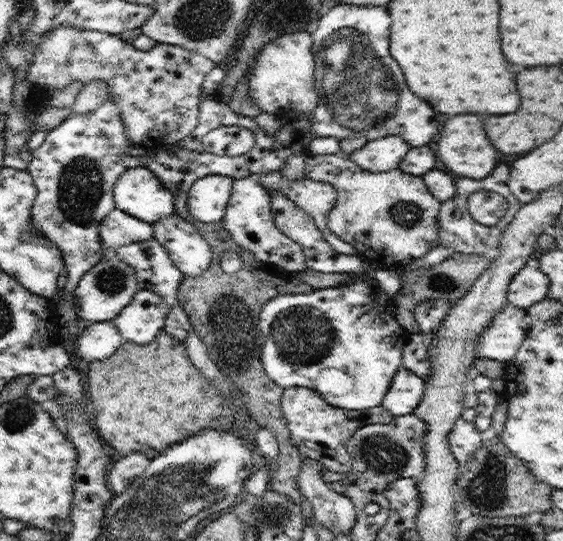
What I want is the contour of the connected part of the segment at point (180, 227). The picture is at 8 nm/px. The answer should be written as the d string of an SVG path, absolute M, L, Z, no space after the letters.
M173 213L158 222L152 223L153 238L165 248L169 257L173 260L175 266L185 277L198 277L203 274L211 265L212 251L206 239L197 230L195 225L181 218L179 214Z

